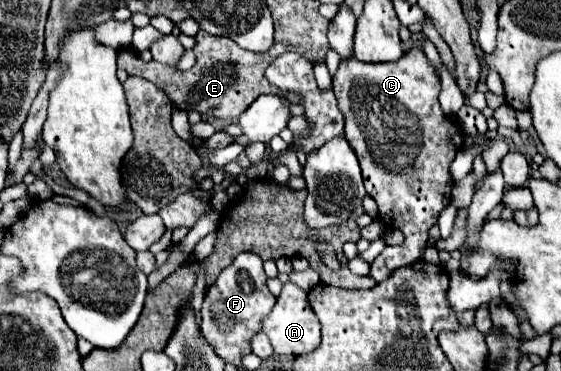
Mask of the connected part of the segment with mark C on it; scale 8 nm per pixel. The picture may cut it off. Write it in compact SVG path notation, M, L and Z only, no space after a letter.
M411 49L395 63L341 61L333 77L333 93L343 111L345 137L357 153L365 189L379 207L379 219L405 235L403 245L385 247L371 263L371 277L381 283L395 269L423 259L427 231L451 203L449 165L463 147L465 133L443 113L437 99L437 71L421 49Z

